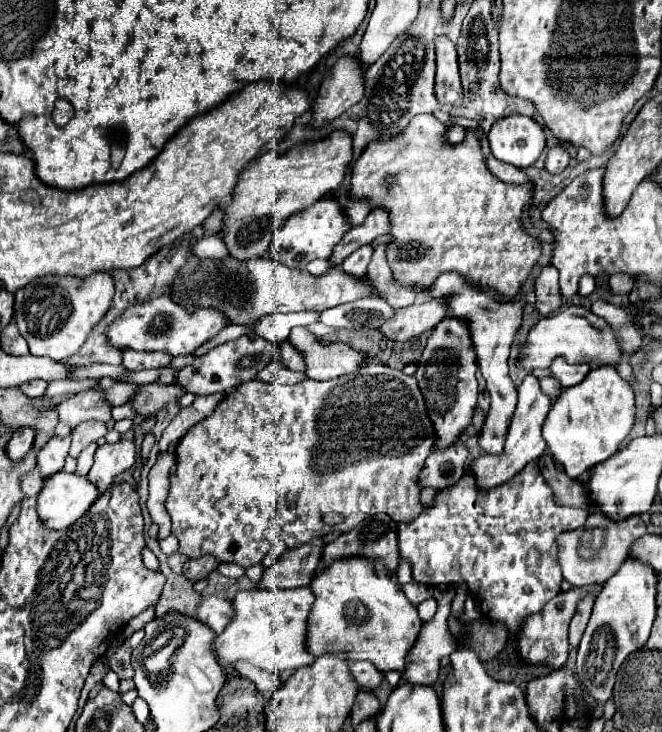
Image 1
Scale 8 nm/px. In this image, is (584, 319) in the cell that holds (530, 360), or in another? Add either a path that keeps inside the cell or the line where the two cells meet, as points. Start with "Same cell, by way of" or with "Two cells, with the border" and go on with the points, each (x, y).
Same cell, by way of (575, 324)

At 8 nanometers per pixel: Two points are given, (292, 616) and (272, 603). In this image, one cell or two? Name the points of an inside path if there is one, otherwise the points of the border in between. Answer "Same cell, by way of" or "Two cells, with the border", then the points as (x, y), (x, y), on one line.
Same cell, by way of (284, 606)

